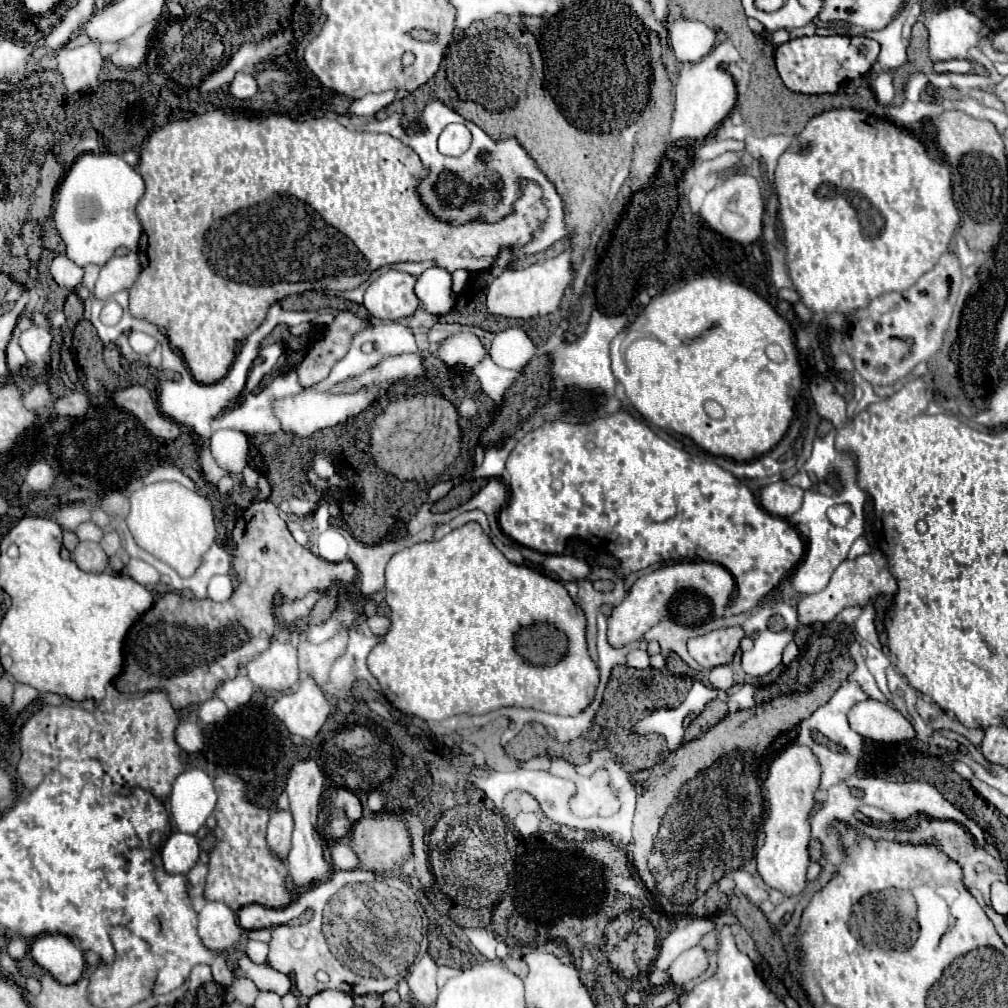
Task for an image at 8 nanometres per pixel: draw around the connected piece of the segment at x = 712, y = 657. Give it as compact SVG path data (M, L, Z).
M740 625L716 629L700 637L688 639L688 653L706 669L728 665L742 637L744 637L744 629Z

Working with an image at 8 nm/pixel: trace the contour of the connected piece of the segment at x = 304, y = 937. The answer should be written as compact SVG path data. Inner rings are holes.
M312 919L304 925L278 925L272 929L272 941L270 941L270 953L268 953L268 961L272 963L272 967L276 967L278 971L284 971L286 975L292 975L294 981L294 989L298 989L302 995L312 997L324 989L338 989L350 995L362 995L366 991L370 991L372 987L368 985L368 981L360 975L354 975L352 971L348 971L346 967L342 967L338 963L338 959L330 953L328 943L322 935L322 919ZM324 971L328 973L330 981L328 983L320 983L316 979L316 973ZM356 985L362 985L362 991L356 991Z

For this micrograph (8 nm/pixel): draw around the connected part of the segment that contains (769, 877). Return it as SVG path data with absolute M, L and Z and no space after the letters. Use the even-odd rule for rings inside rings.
M794 741L774 755L768 773L770 777L766 777L764 781L764 789L768 791L768 813L764 819L766 841L756 853L758 873L768 887L778 889L786 897L796 897L806 887L806 869L810 865L808 815L814 807L814 791L820 785L822 765L808 747Z

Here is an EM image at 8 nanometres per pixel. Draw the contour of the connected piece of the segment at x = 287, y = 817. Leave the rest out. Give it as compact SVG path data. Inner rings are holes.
M274 809L270 811L270 823L268 823L268 845L274 853L278 853L280 859L286 859L290 837L292 837L292 813L288 809Z

